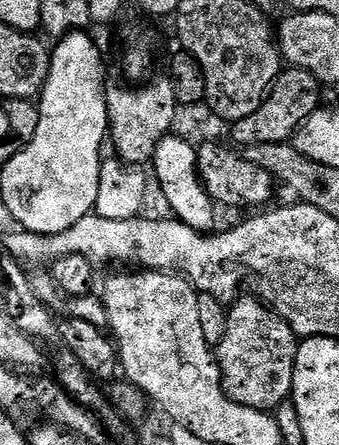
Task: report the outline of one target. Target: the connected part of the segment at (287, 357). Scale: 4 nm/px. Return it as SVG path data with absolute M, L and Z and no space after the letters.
M240 295L227 313L225 338L217 345L223 389L233 402L258 412L274 413L288 403L300 341L284 320L254 295Z

